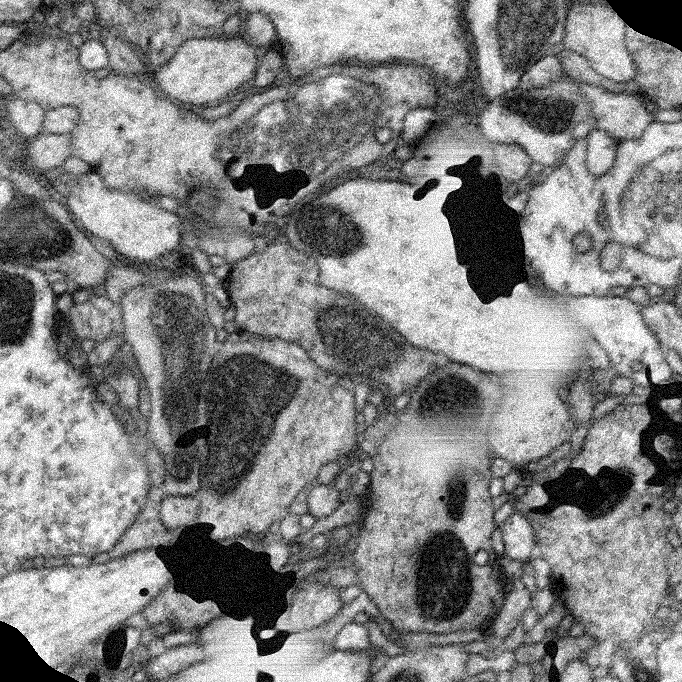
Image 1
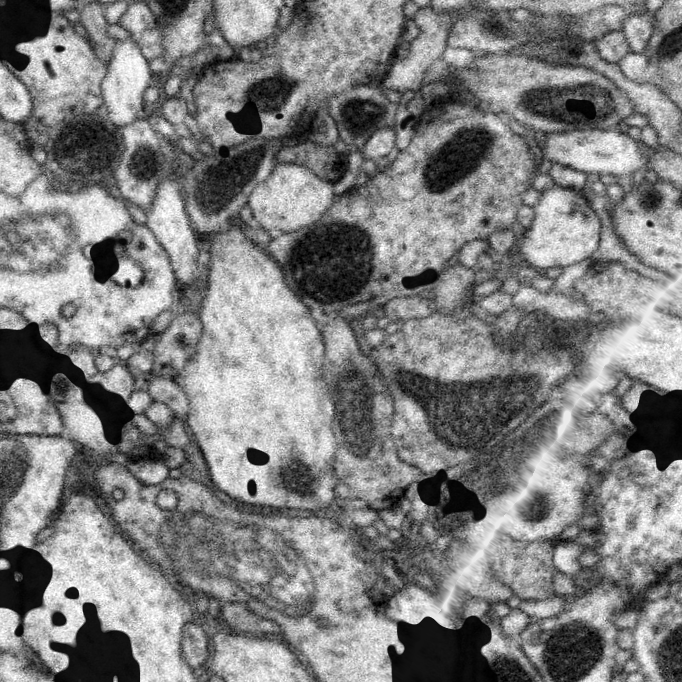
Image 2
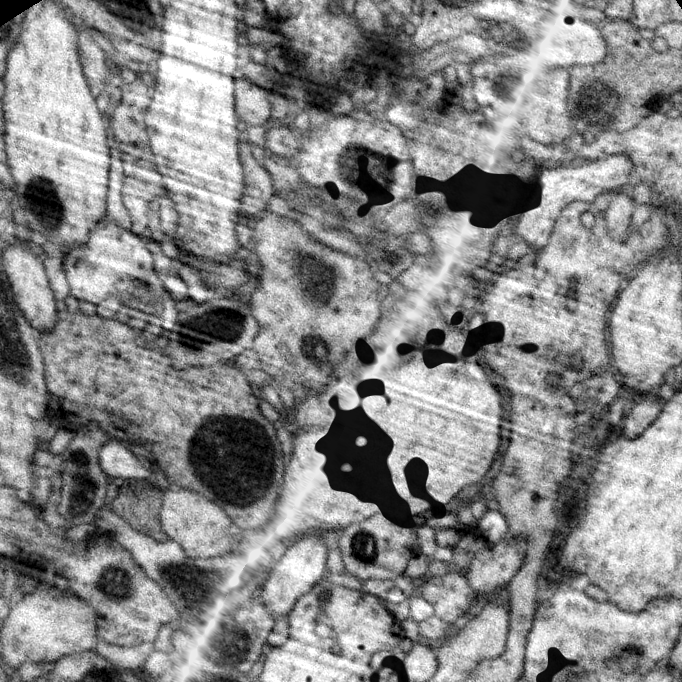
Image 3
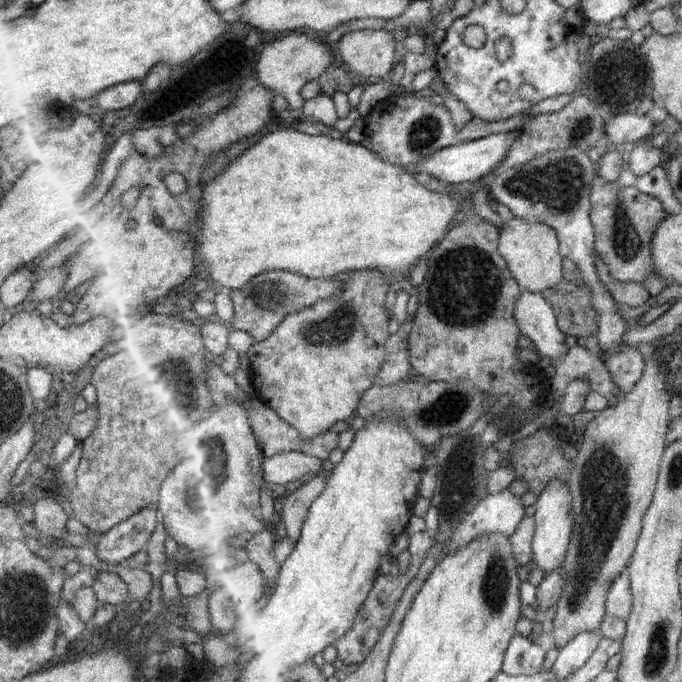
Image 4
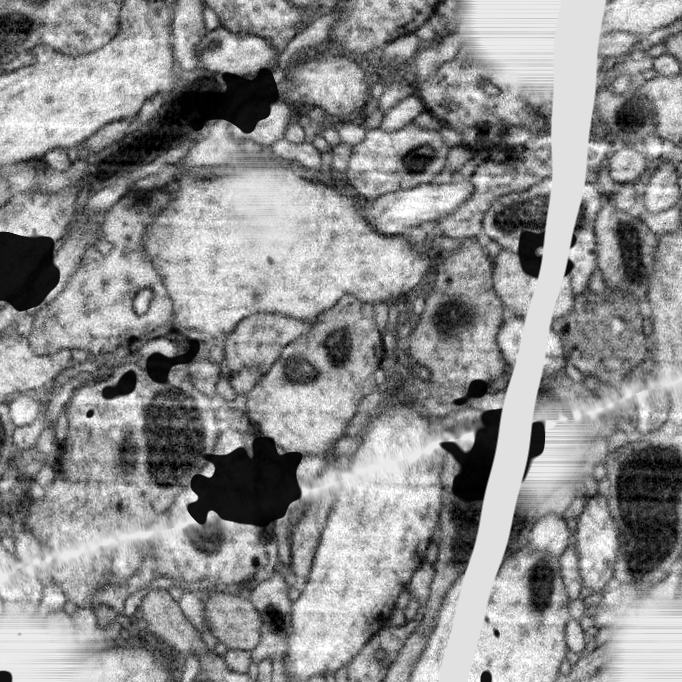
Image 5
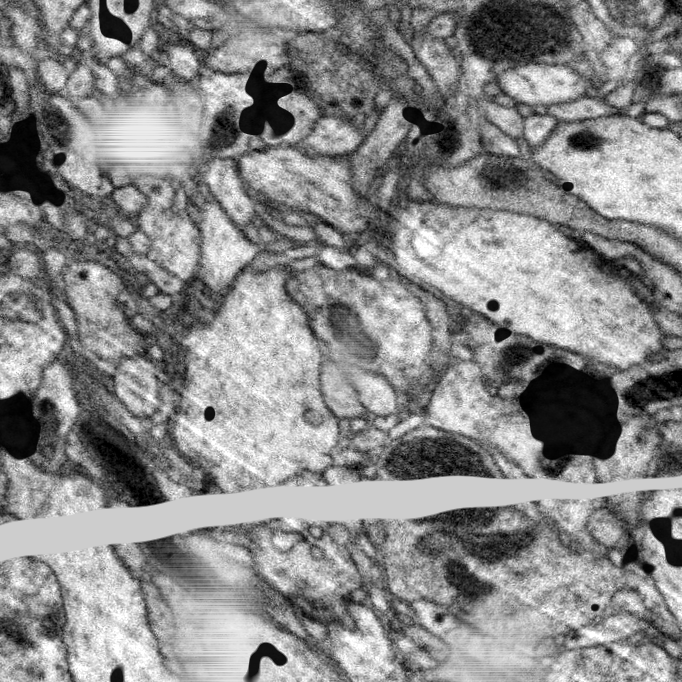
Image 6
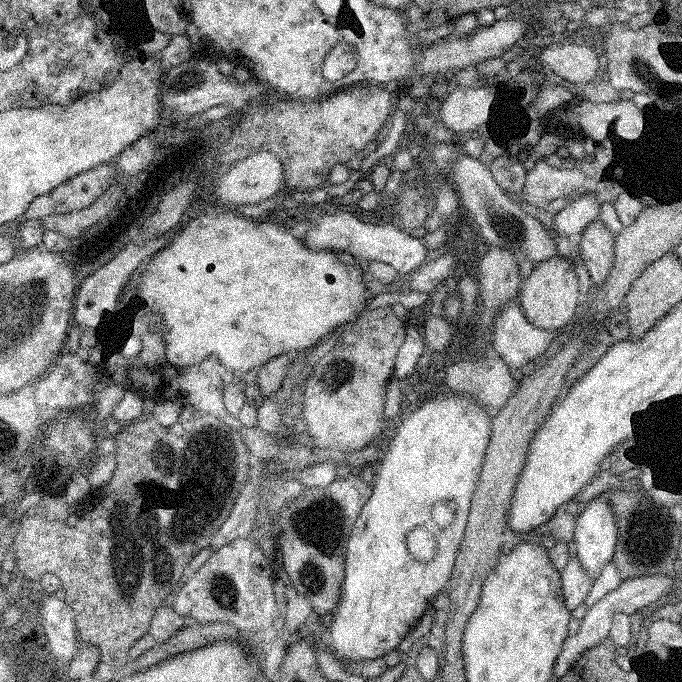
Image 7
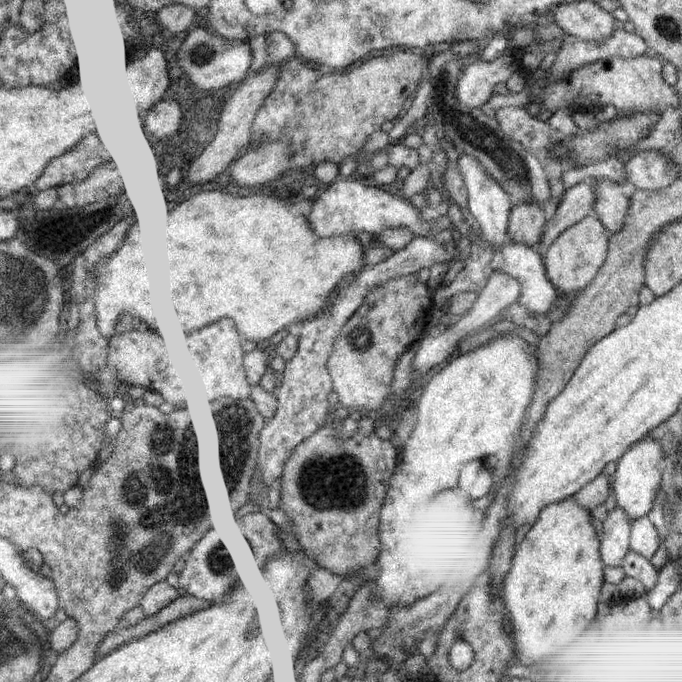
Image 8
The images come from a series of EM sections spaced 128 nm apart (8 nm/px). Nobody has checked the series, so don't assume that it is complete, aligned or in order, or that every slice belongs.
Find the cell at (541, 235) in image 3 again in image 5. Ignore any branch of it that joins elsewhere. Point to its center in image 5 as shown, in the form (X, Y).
(11, 367)

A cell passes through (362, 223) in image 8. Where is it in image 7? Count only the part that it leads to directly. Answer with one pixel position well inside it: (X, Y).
(385, 244)

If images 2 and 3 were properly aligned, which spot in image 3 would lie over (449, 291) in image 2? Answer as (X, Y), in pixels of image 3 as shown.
(212, 335)

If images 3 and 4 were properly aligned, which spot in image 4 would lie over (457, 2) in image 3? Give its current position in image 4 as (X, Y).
(32, 568)

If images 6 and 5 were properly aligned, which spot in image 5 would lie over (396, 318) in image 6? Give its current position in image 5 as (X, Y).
(335, 392)

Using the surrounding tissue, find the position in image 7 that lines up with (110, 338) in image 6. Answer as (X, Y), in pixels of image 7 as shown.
(310, 137)

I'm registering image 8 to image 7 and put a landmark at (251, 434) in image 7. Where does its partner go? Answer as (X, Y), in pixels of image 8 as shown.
(264, 402)

